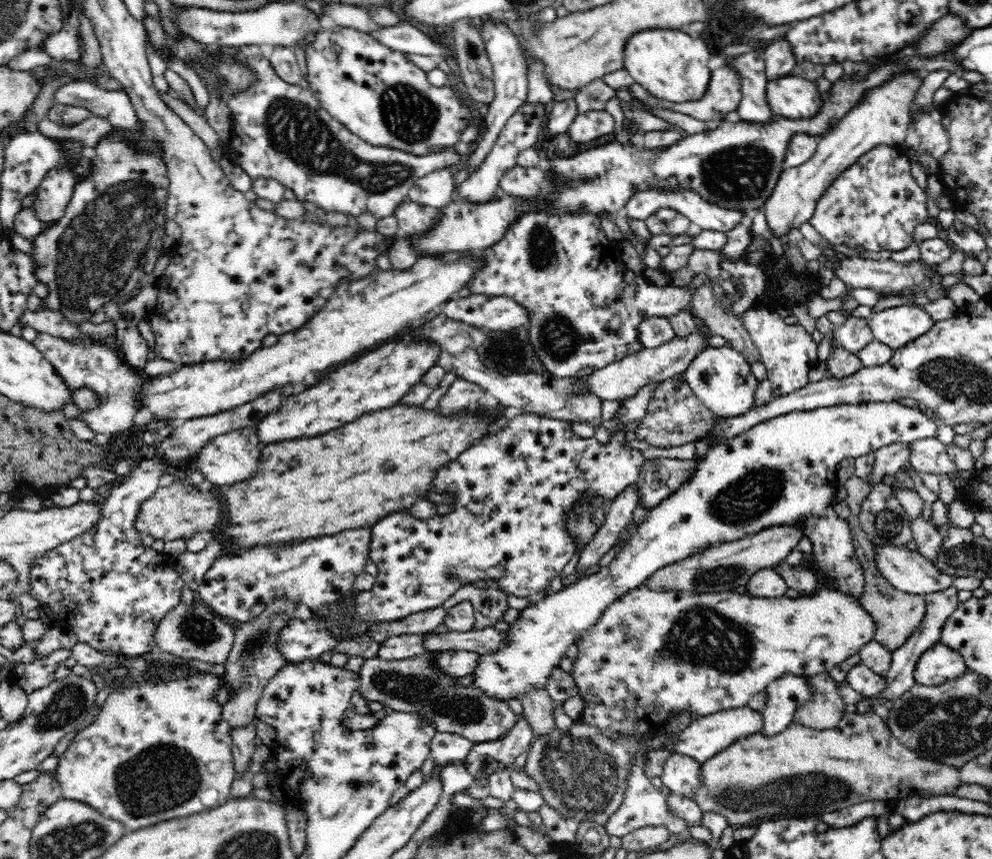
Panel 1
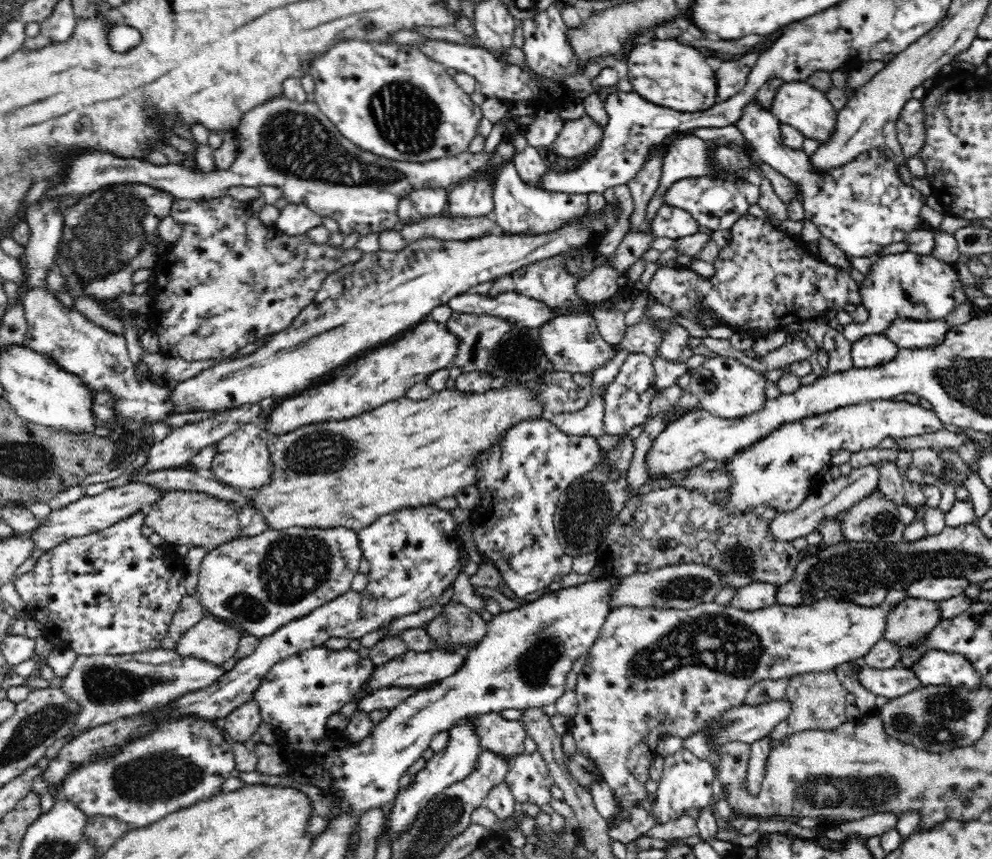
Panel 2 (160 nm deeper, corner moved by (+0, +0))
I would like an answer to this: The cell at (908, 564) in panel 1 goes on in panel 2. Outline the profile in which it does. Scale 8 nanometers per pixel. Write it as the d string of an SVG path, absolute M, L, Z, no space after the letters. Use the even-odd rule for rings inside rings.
M966 577L925 578L908 585L906 591L912 598L939 603L964 594L970 583Z

